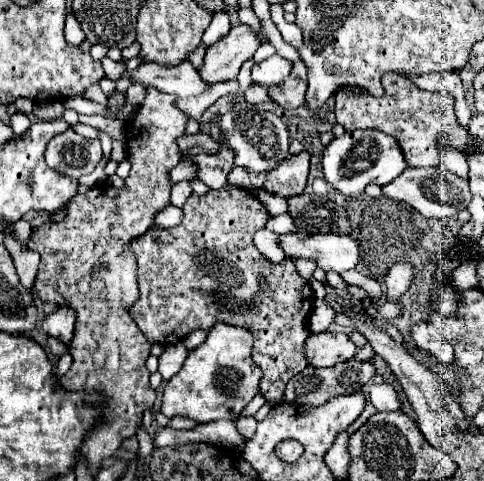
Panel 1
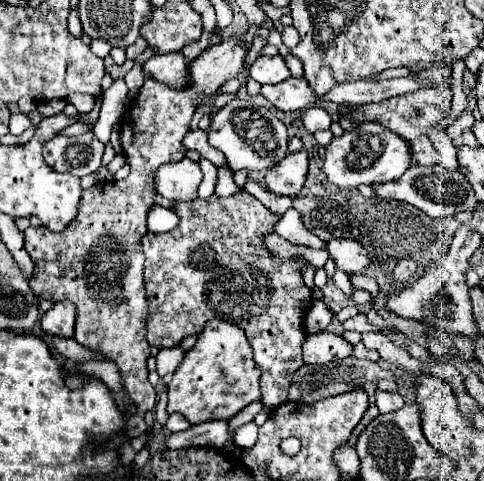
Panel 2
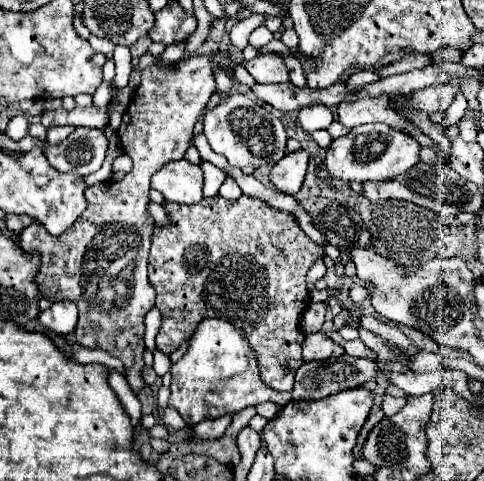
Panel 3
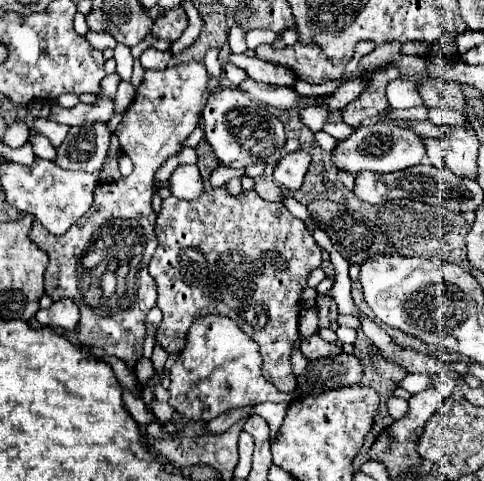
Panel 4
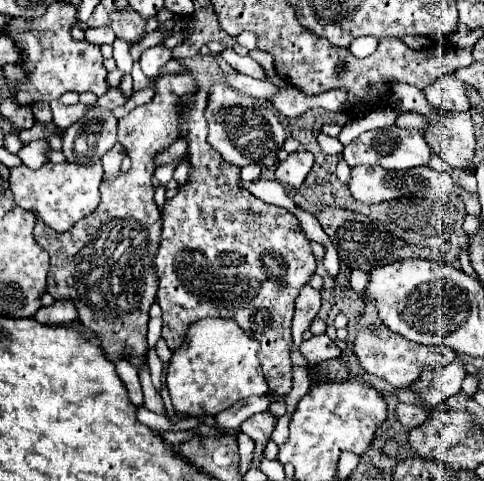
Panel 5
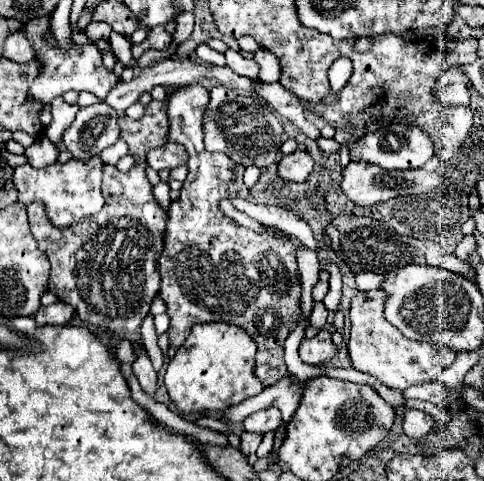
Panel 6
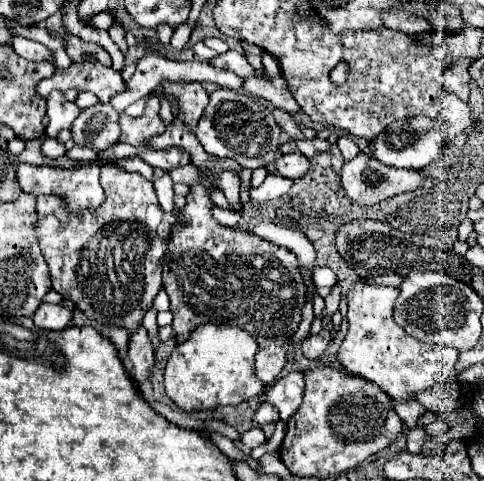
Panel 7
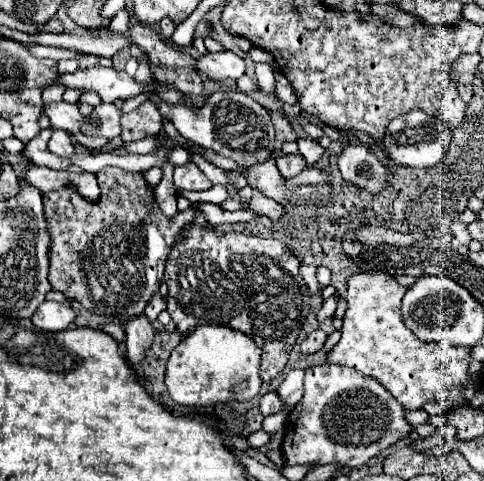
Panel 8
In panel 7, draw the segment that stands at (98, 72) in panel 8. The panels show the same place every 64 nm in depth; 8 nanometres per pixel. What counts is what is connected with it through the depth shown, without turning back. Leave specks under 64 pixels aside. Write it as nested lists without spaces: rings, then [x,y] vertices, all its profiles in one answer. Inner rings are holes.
[[[86,58],[84,62],[72,62],[68,68],[56,68],[50,78],[44,78],[36,84],[36,92],[42,98],[48,98],[52,90],[90,90],[98,96],[100,102],[108,102],[114,94],[124,90],[124,80],[120,72],[102,66],[96,58]]]

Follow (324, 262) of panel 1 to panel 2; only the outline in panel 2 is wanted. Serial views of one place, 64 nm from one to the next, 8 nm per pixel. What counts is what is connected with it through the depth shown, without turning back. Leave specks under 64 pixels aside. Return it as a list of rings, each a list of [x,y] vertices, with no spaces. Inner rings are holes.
[[[334,238],[326,242],[326,252],[330,256],[330,260],[334,260],[338,270],[344,270],[346,274],[356,274],[356,272],[364,272],[364,268],[368,266],[368,254],[366,250],[350,238]]]

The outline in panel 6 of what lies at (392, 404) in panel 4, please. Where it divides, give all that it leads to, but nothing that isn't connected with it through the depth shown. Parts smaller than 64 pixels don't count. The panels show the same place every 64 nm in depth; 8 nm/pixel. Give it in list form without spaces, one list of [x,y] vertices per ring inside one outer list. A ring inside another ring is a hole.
[[[406,408],[402,418],[404,418],[402,428],[412,442],[416,442],[422,434],[428,434],[434,426],[434,418],[422,410],[416,410],[416,408]]]

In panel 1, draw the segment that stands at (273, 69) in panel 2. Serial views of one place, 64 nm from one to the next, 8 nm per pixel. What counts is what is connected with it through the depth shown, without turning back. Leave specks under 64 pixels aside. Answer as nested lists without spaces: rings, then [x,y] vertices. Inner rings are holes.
[[[274,54],[274,56],[262,60],[260,64],[254,64],[252,80],[256,84],[262,84],[262,86],[264,84],[276,86],[276,84],[282,84],[290,76],[290,70],[292,70],[292,62],[288,62],[282,56]]]

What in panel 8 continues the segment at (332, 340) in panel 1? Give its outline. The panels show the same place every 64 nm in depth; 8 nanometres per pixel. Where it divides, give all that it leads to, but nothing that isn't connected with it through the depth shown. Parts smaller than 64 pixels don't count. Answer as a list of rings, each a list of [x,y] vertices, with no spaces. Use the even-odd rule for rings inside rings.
[[[316,330],[316,332],[312,332],[312,334],[300,344],[300,350],[302,350],[302,354],[314,354],[314,352],[322,350],[324,342],[326,342],[326,332],[324,332],[324,330]]]

